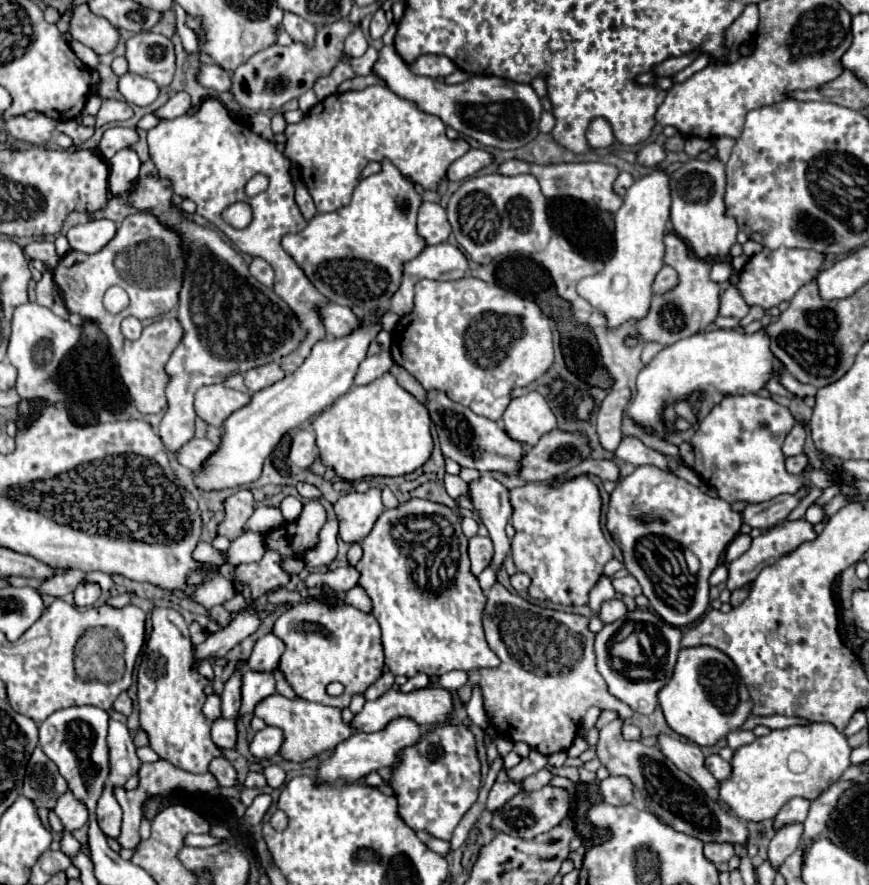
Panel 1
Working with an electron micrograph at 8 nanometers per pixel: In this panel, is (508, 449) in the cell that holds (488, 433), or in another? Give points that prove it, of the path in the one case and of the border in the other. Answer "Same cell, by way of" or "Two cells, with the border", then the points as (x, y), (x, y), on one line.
Same cell, by way of (496, 446)

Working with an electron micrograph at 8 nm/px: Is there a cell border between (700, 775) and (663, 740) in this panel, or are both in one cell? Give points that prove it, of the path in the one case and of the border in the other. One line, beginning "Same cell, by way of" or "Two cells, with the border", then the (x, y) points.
Same cell, by way of (683, 755)

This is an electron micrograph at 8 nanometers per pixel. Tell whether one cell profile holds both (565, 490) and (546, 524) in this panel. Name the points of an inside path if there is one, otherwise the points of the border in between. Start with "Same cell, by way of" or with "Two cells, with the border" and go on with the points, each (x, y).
Same cell, by way of (562, 505)

